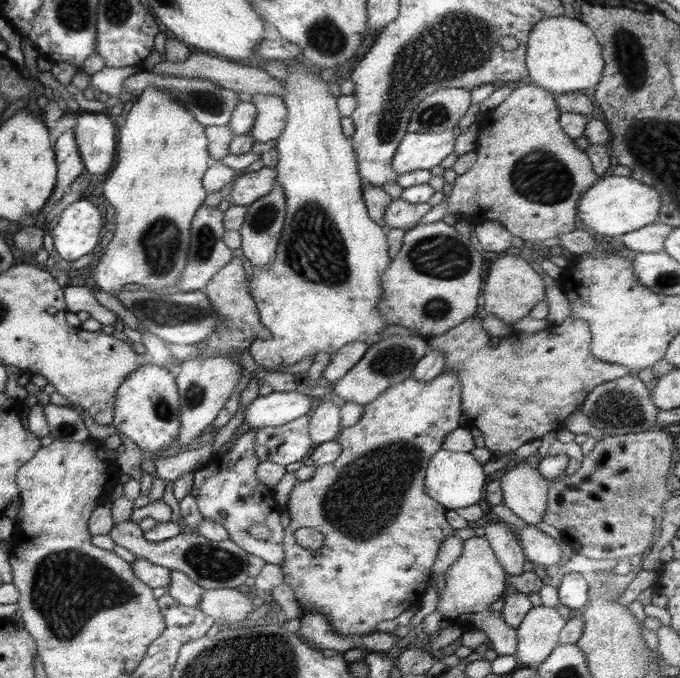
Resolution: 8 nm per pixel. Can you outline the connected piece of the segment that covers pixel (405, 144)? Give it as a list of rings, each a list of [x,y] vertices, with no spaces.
[[[451,129],[439,134],[407,131],[397,145],[391,158],[391,169],[396,175],[413,170],[429,170],[453,152],[453,132]]]

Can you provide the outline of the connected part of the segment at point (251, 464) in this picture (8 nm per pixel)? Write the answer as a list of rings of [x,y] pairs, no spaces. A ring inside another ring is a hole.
[[[252,430],[235,438],[235,440],[231,442],[230,448],[227,449],[225,453],[215,453],[207,464],[195,471],[190,494],[196,502],[202,518],[219,524],[227,533],[228,538],[237,544],[241,550],[247,552],[248,555],[261,558],[261,560],[264,560],[267,564],[279,565],[281,564],[281,560],[283,560],[282,542],[284,528],[279,523],[279,514],[282,508],[275,502],[273,488],[265,486],[265,484],[261,484],[261,482],[257,481],[255,468],[259,460],[254,456],[254,448],[255,436]],[[253,524],[263,524],[265,528],[271,532],[269,539],[255,540],[255,538],[251,538],[247,530],[249,530]]]

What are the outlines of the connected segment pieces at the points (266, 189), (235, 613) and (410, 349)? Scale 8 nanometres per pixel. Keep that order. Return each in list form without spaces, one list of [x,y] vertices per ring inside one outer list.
[[[261,167],[257,171],[247,171],[238,176],[233,182],[227,198],[230,205],[246,206],[260,199],[271,191],[276,183],[277,170]]]
[[[232,588],[203,589],[197,608],[211,618],[227,622],[243,620],[253,606],[243,593]]]
[[[391,335],[367,347],[363,356],[333,384],[332,392],[345,402],[357,405],[370,404],[387,388],[400,384],[411,377],[411,372],[417,361],[426,353],[426,338],[417,336]]]

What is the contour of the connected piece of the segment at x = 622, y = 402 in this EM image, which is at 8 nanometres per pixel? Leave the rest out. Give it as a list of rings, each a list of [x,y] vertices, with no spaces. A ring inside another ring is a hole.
[[[628,373],[621,378],[610,380],[608,384],[599,384],[585,396],[583,405],[580,407],[583,415],[587,416],[589,423],[597,428],[603,436],[617,436],[635,432],[649,431],[649,428],[657,427],[655,409],[649,389],[635,373]]]

